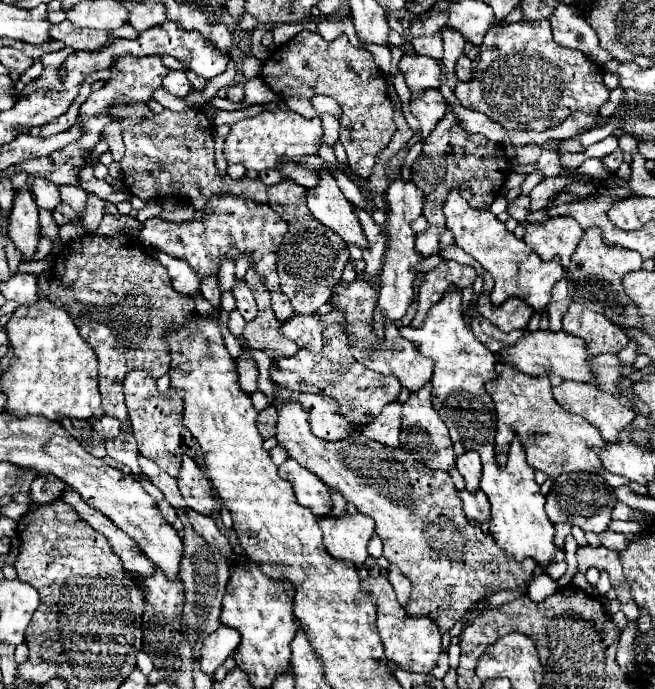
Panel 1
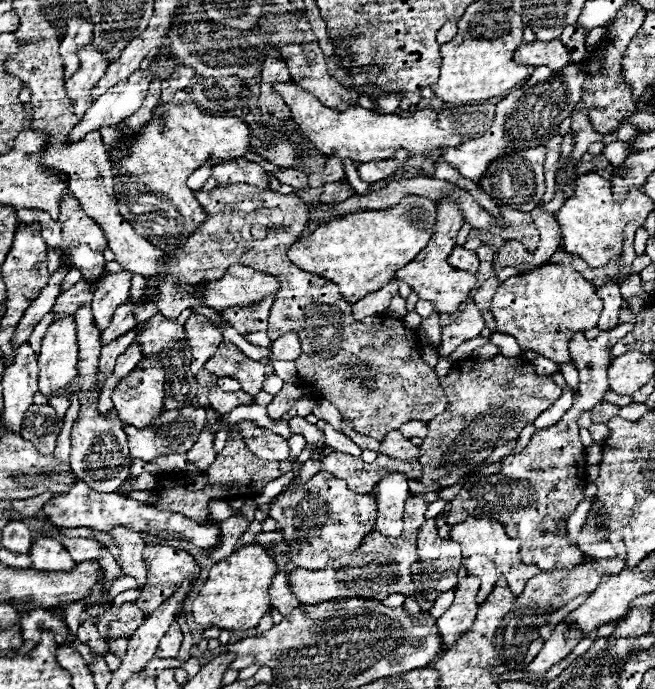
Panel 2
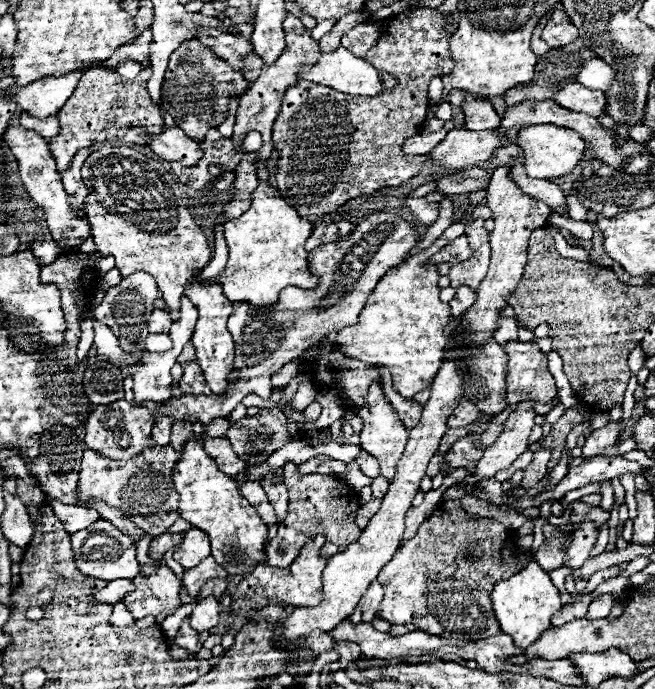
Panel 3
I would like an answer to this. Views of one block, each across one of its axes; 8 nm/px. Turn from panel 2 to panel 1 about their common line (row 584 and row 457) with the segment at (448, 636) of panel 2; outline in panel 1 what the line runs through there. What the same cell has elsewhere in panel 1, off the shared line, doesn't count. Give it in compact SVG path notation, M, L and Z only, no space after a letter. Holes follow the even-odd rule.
M464 452L462 456L456 458L456 468L462 474L466 482L468 492L476 492L480 486L480 474L482 474L482 462L476 452Z

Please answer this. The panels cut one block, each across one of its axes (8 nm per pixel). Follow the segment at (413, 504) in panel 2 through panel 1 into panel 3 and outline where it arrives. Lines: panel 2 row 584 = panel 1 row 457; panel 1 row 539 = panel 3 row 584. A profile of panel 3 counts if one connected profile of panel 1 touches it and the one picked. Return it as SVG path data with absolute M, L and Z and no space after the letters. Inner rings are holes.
M460 500L442 502L434 510L434 514L420 524L418 534L404 542L392 560L380 570L378 582L384 588L384 598L376 612L378 618L390 624L416 624L420 630L428 630L428 634L482 634L478 638L488 638L500 634L500 624L492 614L490 592L496 580L510 578L516 570L522 570L526 564L518 564L514 556L514 532L496 520L484 517L472 519L466 510L460 508ZM472 548L480 552L478 562L466 562L464 550Z

